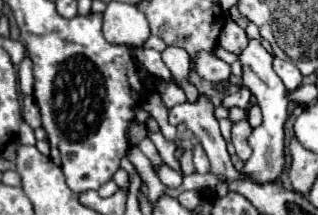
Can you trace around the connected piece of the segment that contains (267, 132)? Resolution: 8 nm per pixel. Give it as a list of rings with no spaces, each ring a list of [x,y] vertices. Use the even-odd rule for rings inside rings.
[[[250,40],[248,48],[238,56],[244,68],[244,84],[248,90],[256,96],[256,102],[262,110],[262,124],[252,130],[250,134],[250,146],[252,146],[252,156],[240,170],[246,178],[250,178],[256,184],[268,184],[268,182],[280,182],[280,176],[286,168],[286,158],[284,158],[284,122],[288,118],[288,90],[280,76],[272,68],[272,56],[262,48],[258,40]]]

